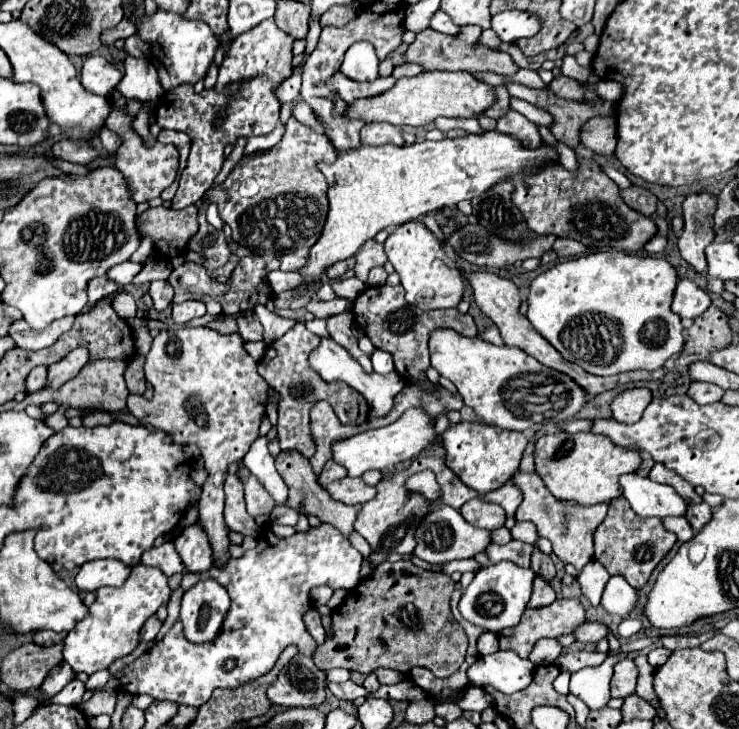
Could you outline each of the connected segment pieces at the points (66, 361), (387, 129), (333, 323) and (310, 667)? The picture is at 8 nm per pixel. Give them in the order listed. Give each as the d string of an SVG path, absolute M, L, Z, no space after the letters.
M80 346L76 350L72 350L60 362L50 364L48 366L48 388L60 388L64 382L68 382L68 380L60 380L60 374L64 378L74 378L88 360L90 360L88 350L86 347Z
M372 122L372 124L362 128L360 140L362 140L362 144L372 144L372 146L378 146L378 144L402 146L404 140L402 140L400 130L402 130L400 126L392 126L386 122Z
M344 312L344 314L338 314L338 316L328 318L326 324L328 324L328 330L330 330L332 338L334 338L340 346L344 346L344 348L352 354L352 358L354 358L366 372L372 372L370 356L366 356L366 354L358 348L358 340L356 340L354 334L352 334L352 316L350 316L348 312Z
M296 654L266 690L272 704L284 708L314 708L326 700L326 674L316 668L314 660Z

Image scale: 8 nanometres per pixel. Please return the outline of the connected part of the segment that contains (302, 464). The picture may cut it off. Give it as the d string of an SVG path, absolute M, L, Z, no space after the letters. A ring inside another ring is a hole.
M280 452L280 456L276 458L276 468L278 468L280 476L284 478L284 482L288 486L288 498L284 502L286 506L296 508L300 514L314 514L314 516L318 516L322 522L336 526L344 536L348 536L354 530L352 524L356 520L356 514L360 512L360 506L344 506L342 502L332 500L326 494L326 490L316 482L312 466L310 466L310 462L304 456L300 456L298 452Z

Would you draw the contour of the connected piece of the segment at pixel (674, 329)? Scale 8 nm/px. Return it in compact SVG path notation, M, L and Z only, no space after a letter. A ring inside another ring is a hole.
M618 250L572 258L542 272L530 286L530 324L568 360L594 376L614 376L632 370L658 370L684 346L680 316L670 310L678 276L662 258L634 256Z

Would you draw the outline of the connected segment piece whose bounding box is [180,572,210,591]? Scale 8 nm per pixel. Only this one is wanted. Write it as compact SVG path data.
M187 572L183 575L180 586L184 591L187 591L192 586L194 586L199 580L206 580L206 578L210 578L208 572L204 572L202 574L194 574Z

